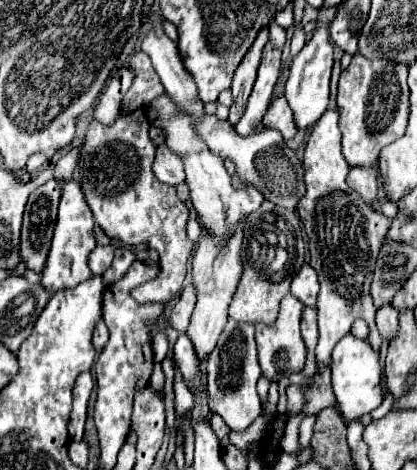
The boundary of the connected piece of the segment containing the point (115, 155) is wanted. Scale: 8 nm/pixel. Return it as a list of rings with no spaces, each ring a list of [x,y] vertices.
[[[142,108],[134,110],[132,114],[122,114],[112,126],[104,126],[92,120],[82,146],[82,160],[74,170],[74,178],[82,178],[82,190],[96,218],[96,224],[110,238],[120,240],[122,246],[132,246],[136,236],[148,236],[146,244],[158,250],[160,272],[152,282],[138,288],[134,298],[138,302],[160,302],[166,310],[182,288],[186,276],[186,260],[194,244],[186,236],[188,210],[176,196],[176,188],[162,184],[152,172],[156,144],[148,132],[150,122],[146,120]]]

